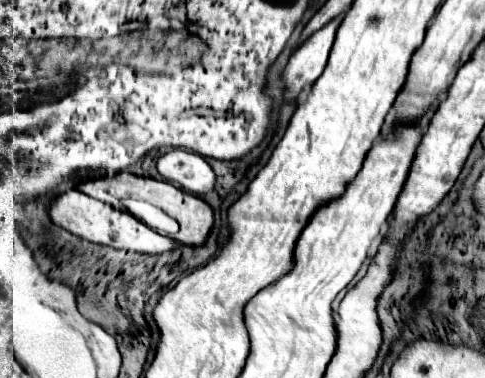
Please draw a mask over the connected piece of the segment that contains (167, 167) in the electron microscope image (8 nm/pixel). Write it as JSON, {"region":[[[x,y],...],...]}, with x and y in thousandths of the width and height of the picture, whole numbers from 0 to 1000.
{"region":[[[361,392],[328,413],[324,450],[340,476],[365,481],[390,508],[406,508],[406,513],[423,513],[439,503],[443,487],[443,460],[427,434],[427,423],[390,397]]]}

